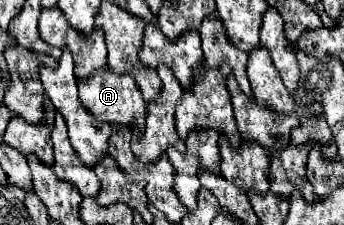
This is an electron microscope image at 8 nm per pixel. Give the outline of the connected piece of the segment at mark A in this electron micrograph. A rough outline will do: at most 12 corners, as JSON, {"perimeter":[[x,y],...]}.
{"perimeter":[[109,66],[79,80],[79,98],[107,124],[143,126],[145,100]]}

